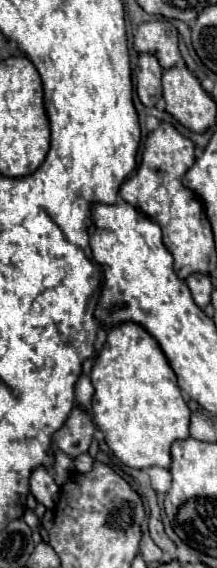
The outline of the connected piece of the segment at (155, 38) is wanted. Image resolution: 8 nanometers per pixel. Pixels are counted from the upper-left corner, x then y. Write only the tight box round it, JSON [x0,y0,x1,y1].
[134,20,182,68]

